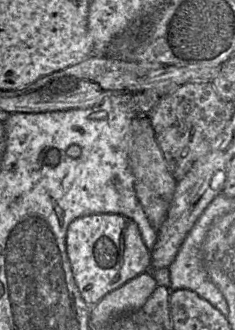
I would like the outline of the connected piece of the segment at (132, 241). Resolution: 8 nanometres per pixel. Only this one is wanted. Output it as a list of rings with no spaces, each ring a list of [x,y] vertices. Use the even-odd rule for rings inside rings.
[[[99,213],[75,219],[67,229],[66,251],[81,297],[89,306],[151,269],[151,250],[143,242],[137,224],[119,214]]]

